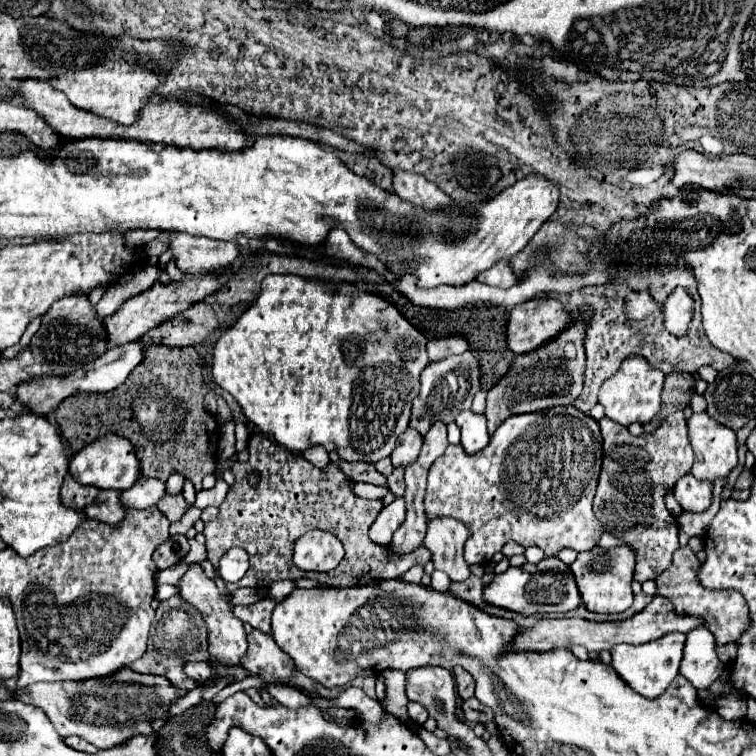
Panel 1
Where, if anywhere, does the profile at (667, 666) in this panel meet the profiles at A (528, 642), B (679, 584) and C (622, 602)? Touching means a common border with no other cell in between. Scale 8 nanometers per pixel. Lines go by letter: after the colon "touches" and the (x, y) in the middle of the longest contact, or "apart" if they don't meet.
A: touches (649, 640)
B: apart
C: apart

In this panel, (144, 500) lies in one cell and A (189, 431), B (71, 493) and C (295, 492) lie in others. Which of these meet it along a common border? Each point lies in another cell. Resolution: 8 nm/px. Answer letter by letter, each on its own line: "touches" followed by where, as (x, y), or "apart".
A: touches (153, 477)
B: apart
C: apart

